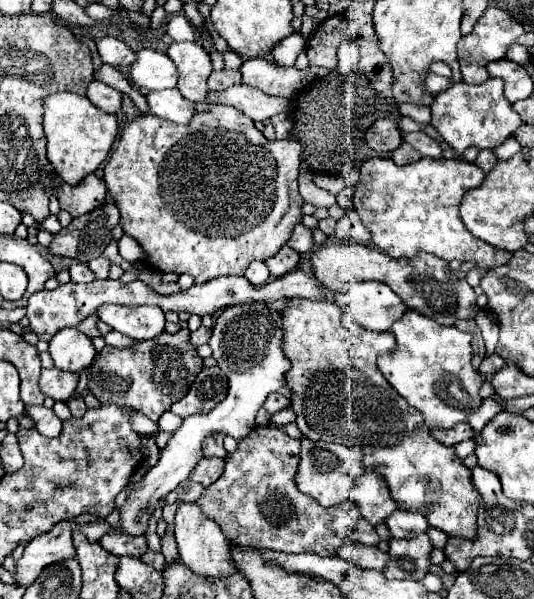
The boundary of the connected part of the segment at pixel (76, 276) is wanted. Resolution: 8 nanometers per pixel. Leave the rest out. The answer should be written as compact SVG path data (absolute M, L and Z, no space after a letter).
M73 264L69 272L71 272L71 282L75 284L85 284L85 282L95 280L95 274L89 270L87 264Z

